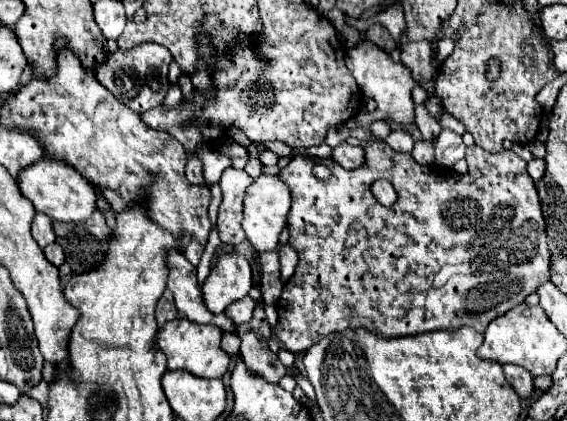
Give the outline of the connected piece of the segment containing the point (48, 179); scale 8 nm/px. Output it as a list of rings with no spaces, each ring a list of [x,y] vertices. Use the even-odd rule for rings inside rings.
[[[46,157],[22,169],[16,177],[16,183],[20,193],[28,201],[32,201],[36,211],[48,215],[54,221],[86,221],[86,217],[90,217],[90,213],[96,209],[94,187],[70,167],[60,165],[56,161],[46,161]]]

